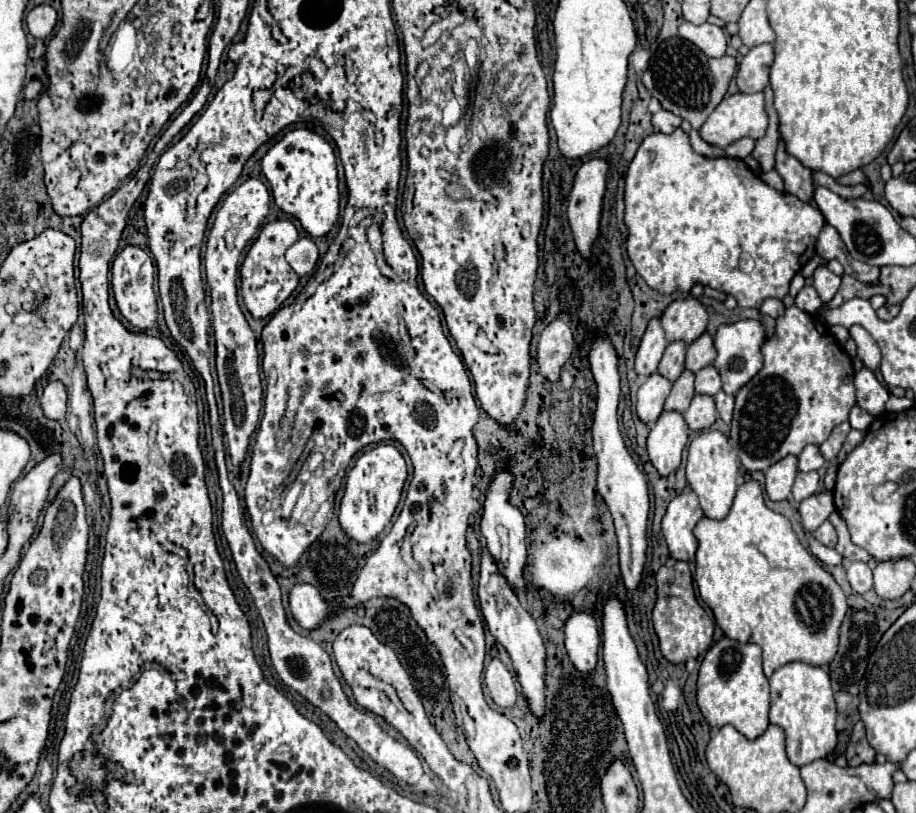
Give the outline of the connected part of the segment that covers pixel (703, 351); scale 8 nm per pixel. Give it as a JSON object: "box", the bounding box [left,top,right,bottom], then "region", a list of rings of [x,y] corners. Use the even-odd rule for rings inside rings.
{"box":[686,333,716,373],"region":[[[702,333],[696,341],[692,341],[688,345],[688,351],[686,351],[686,369],[696,373],[702,367],[710,365],[714,359],[716,359],[716,351],[714,351],[712,335]]]}

